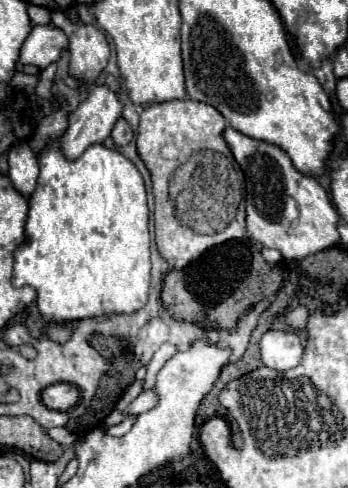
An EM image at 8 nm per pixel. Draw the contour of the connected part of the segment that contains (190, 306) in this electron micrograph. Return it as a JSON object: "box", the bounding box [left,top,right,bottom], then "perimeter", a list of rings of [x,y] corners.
{"box":[162,241,284,329],"perimeter":[[[228,241],[208,249],[184,269],[170,269],[162,285],[162,303],[172,315],[196,321],[206,329],[232,329],[240,313],[276,293],[282,279],[284,271],[266,263],[250,241]]]}

